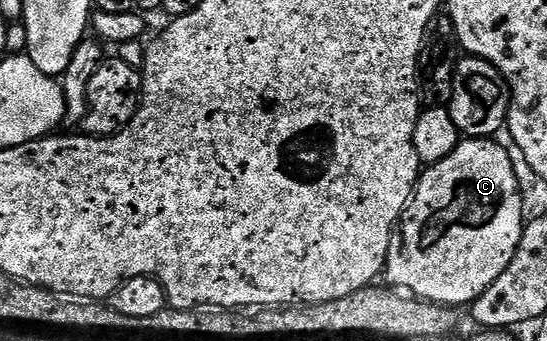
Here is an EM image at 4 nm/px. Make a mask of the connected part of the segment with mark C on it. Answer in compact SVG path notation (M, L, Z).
M463 138L458 146L441 162L432 164L422 169L419 182L415 186L415 194L403 214L403 219L397 225L397 234L392 236L385 276L396 289L410 294L420 300L432 300L434 304L450 304L452 306L470 305L480 294L497 279L504 270L513 262L517 246L523 237L525 215L523 216L523 192L519 189L519 176L515 173L515 164L511 156L498 144L495 138Z

